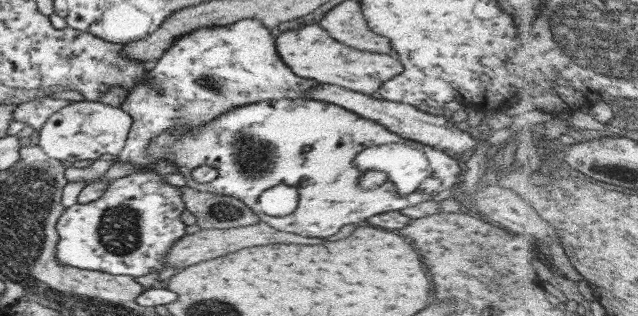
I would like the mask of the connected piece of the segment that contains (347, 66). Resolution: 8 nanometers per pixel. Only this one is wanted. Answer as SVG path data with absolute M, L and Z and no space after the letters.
M315 23L296 30L281 32L274 37L274 46L277 54L281 54L281 60L291 68L291 72L295 76L313 78L313 80L323 82L323 84L335 84L335 86L359 94L368 95L375 90L377 91L381 83L403 71L403 66L394 53L381 54L350 48L337 43L333 38L330 38L325 29Z

